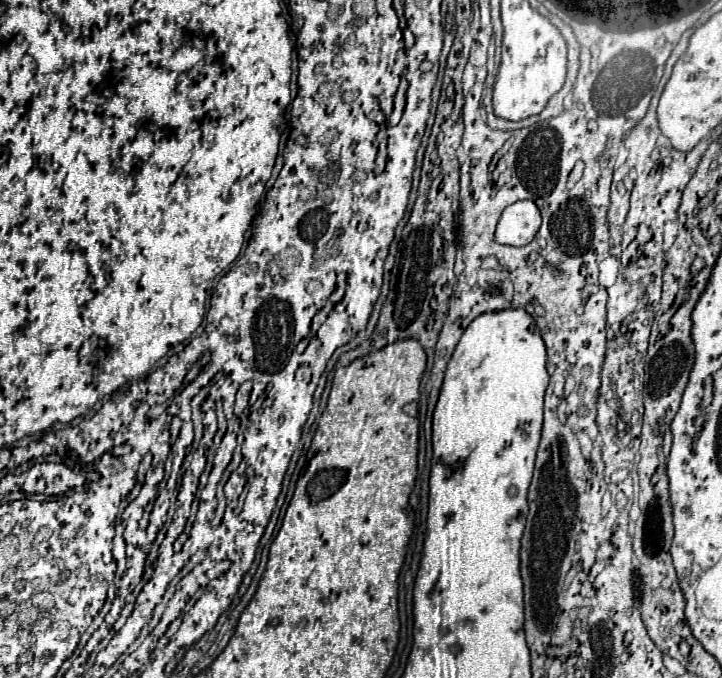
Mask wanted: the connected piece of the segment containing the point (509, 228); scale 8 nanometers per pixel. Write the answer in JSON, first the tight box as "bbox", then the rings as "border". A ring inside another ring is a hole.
{"bbox":[495,201,541,247],"border":[[[517,201],[503,211],[497,223],[495,239],[497,243],[503,245],[521,247],[535,239],[539,225],[541,225],[541,213],[537,205],[533,201]]]}

